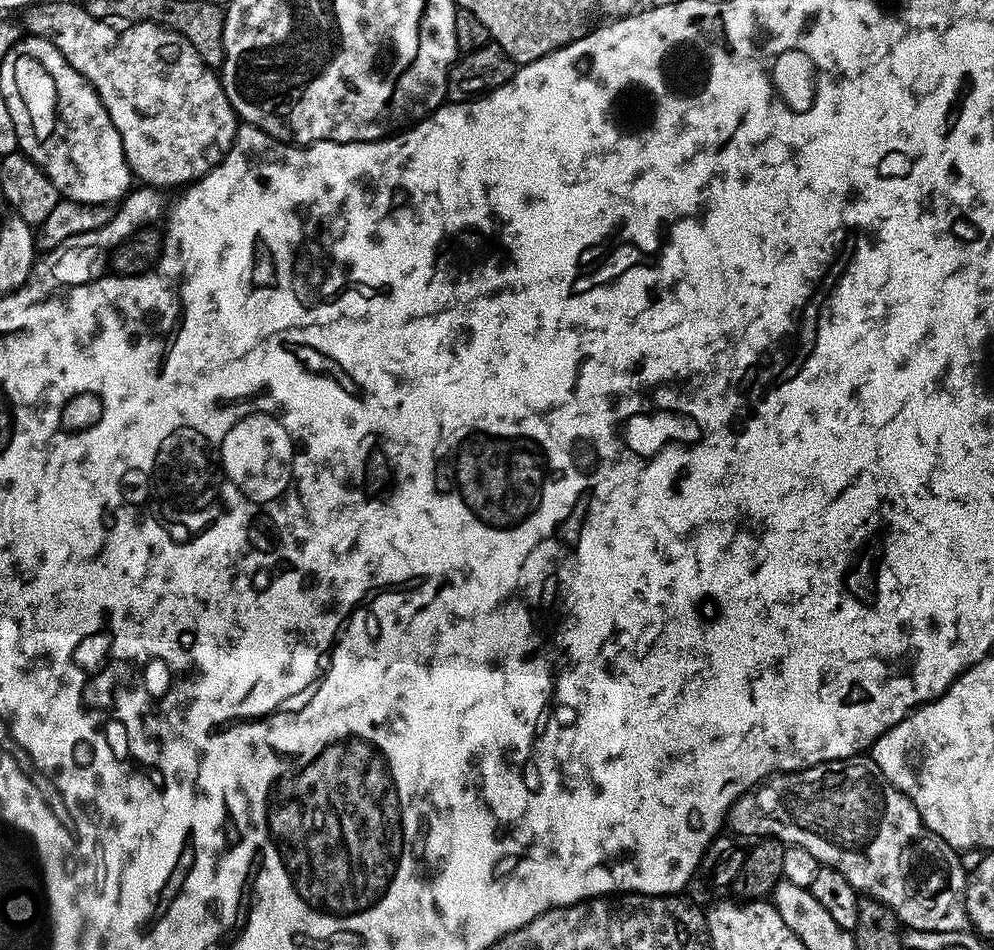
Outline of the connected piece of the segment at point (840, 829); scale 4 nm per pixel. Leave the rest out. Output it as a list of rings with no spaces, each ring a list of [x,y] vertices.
[[[853,758],[850,760],[832,760],[829,764],[815,764],[813,768],[803,768],[800,772],[782,772],[768,777],[767,780],[756,785],[751,792],[742,794],[734,802],[734,806],[728,812],[727,827],[733,828],[740,836],[752,836],[751,838],[771,838],[780,840],[784,845],[793,844],[802,846],[802,850],[810,850],[814,858],[821,865],[833,868],[841,872],[848,881],[855,886],[857,892],[865,897],[882,902],[900,919],[905,929],[913,928],[916,932],[960,932],[969,927],[966,914],[966,886],[968,885],[968,872],[964,864],[959,860],[957,849],[952,848],[938,834],[934,834],[924,825],[918,810],[895,786],[882,774],[882,770],[871,758]]]

